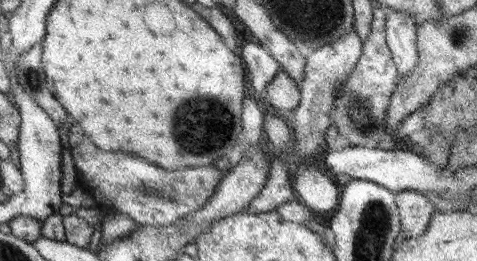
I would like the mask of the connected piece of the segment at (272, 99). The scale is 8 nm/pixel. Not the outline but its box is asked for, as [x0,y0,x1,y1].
[264,69,301,114]

